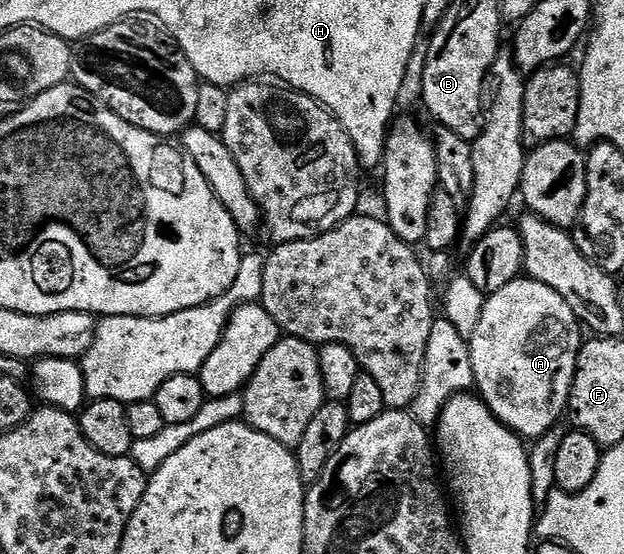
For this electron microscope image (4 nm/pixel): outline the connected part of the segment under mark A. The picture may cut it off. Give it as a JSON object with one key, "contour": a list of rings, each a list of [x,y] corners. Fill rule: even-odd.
{"contour":[[[519,278],[508,282],[504,290],[496,290],[485,297],[483,314],[480,316],[480,322],[477,323],[476,332],[470,337],[470,353],[472,354],[472,370],[474,371],[474,383],[476,385],[477,395],[492,410],[492,414],[501,424],[506,424],[512,431],[518,433],[523,438],[537,438],[542,436],[550,428],[559,427],[561,418],[567,411],[570,403],[570,387],[574,381],[574,371],[578,369],[578,352],[582,349],[584,343],[583,329],[578,323],[576,314],[572,314],[572,306],[552,290],[552,286],[544,286],[544,282],[536,282],[529,278]]]}

